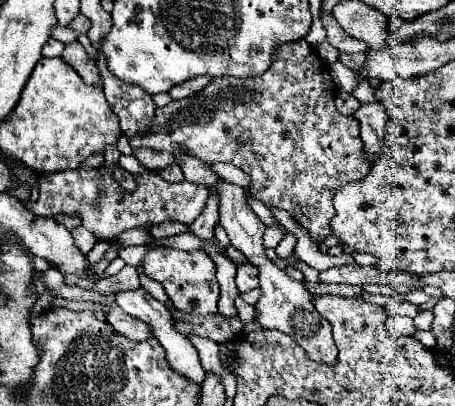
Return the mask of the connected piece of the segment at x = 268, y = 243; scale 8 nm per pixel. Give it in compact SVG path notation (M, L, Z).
M267 227L264 233L264 246L266 248L275 249L280 241L283 239L284 234L274 227Z

